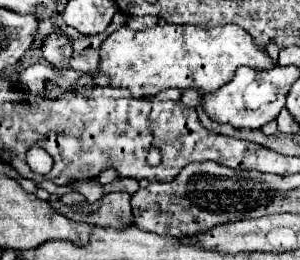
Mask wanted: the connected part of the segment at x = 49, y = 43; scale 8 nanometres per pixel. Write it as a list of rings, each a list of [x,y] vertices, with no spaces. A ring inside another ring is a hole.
[[[53,27],[53,31],[43,41],[43,57],[53,63],[57,69],[69,67],[69,57],[73,55],[71,39],[63,33],[63,27]]]

